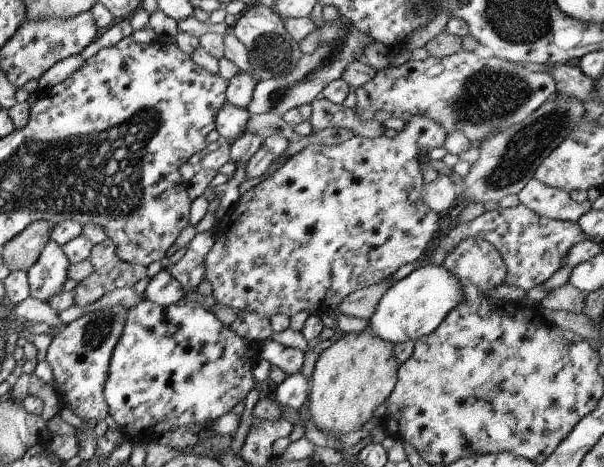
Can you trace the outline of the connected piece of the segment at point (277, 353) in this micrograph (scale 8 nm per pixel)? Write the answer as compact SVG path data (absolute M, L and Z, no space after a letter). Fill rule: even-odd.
M271 339L259 343L258 357L264 358L270 365L276 366L288 376L299 372L303 363L303 352L297 348L285 348Z

